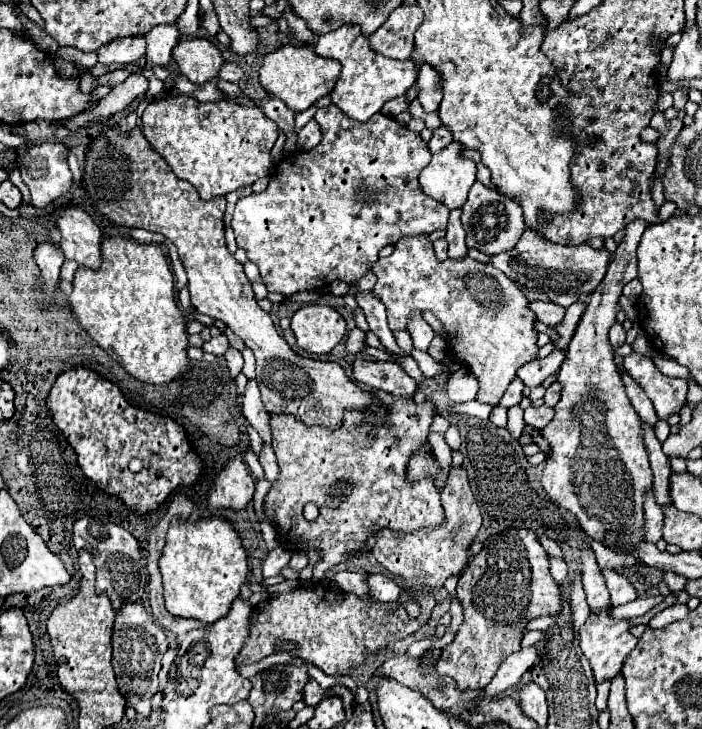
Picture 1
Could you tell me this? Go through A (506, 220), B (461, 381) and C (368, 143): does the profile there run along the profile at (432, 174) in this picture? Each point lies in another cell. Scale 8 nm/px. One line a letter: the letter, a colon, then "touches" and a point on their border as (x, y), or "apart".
A: touches (467, 194)
B: apart
C: touches (426, 193)

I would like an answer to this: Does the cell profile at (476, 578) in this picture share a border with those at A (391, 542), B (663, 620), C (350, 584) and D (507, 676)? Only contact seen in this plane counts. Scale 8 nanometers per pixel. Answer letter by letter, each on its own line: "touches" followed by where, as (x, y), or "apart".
A: touches (466, 567)
B: apart
C: apart
D: touches (499, 666)

